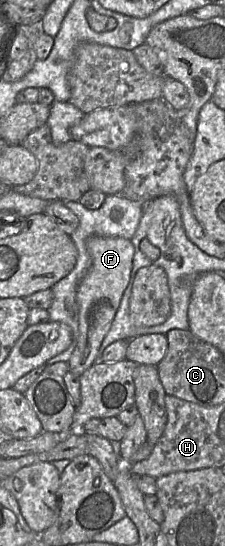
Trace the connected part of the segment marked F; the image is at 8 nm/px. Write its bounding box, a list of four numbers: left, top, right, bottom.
[68,236,135,375]

